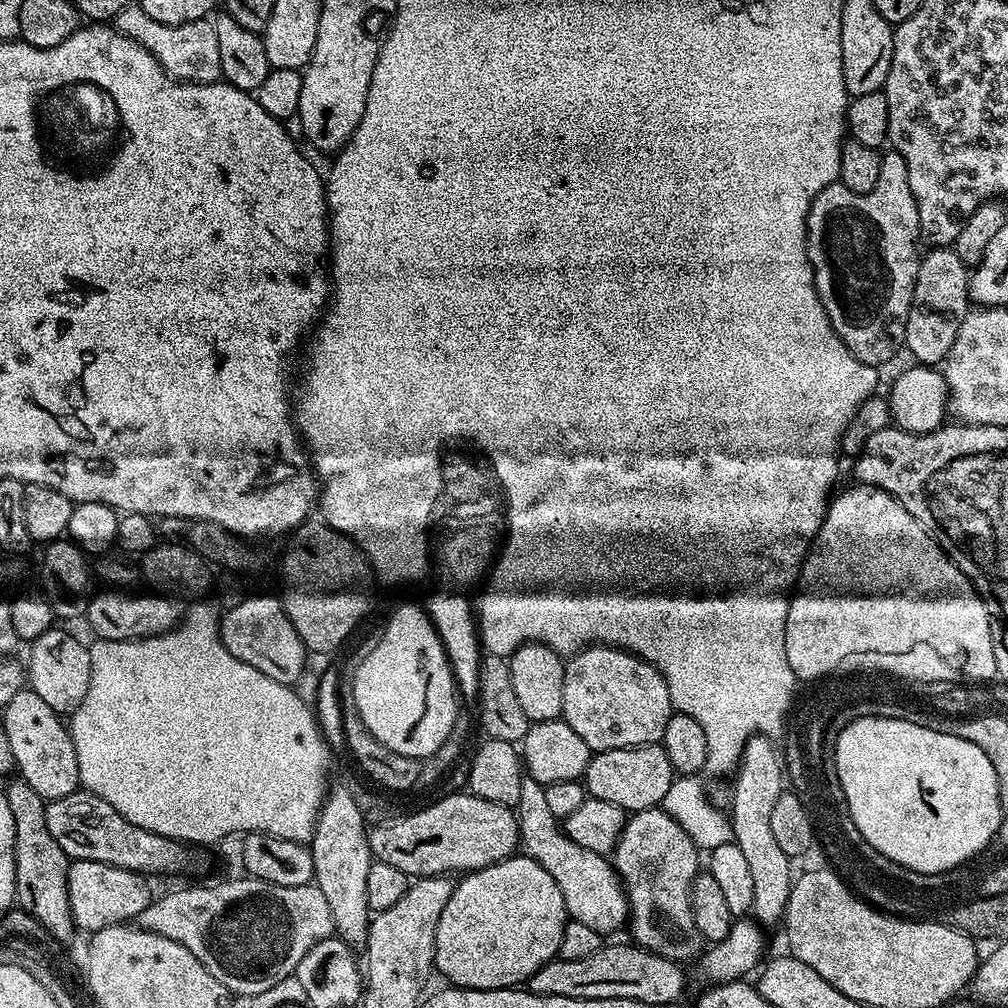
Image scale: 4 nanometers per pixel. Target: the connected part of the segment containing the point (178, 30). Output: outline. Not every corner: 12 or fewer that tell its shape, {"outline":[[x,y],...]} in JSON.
{"outline":[[130,2],[114,27],[175,80],[221,79],[218,34],[205,18],[163,24]]}

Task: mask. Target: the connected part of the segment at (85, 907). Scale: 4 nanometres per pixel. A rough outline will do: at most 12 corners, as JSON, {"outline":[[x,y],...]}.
{"outline":[[71,861],[68,901],[84,934],[135,921],[154,891],[141,873]]}

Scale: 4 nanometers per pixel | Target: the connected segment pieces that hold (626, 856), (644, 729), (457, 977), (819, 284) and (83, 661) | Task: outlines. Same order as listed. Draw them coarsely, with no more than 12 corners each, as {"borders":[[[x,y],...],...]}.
{"borders":[[[657,806],[625,819],[614,867],[631,939],[677,962],[705,951],[702,852]],[[593,644],[564,665],[562,718],[593,753],[660,744],[662,674]],[[513,854],[453,887],[434,968],[474,990],[527,985],[570,919]],[[902,154],[808,211],[808,257],[863,364],[904,348],[922,259]],[[60,626],[27,645],[26,684],[71,714],[90,690],[88,644]]]}

